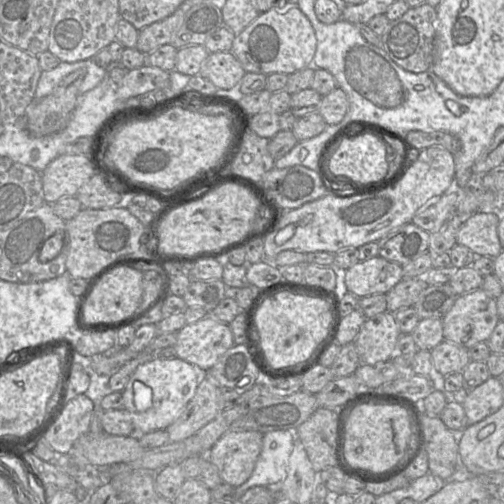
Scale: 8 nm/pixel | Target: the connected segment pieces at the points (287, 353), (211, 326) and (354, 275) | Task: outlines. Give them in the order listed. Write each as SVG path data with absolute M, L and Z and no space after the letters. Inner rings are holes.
M281 292L261 301L251 321L264 362L272 367L290 366L307 359L326 336L331 322L330 304L319 298Z
M207 315L177 332L174 350L177 358L193 364L202 373L211 369L232 346L229 324Z
M380 256L357 263L343 272L343 294L349 292L359 299L386 294L403 279L403 267Z

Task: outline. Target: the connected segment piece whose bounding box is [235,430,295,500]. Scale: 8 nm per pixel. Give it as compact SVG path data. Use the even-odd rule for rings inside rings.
M276 430L263 434L262 449L250 478L235 488L235 500L256 486L276 488L286 477L295 430Z

